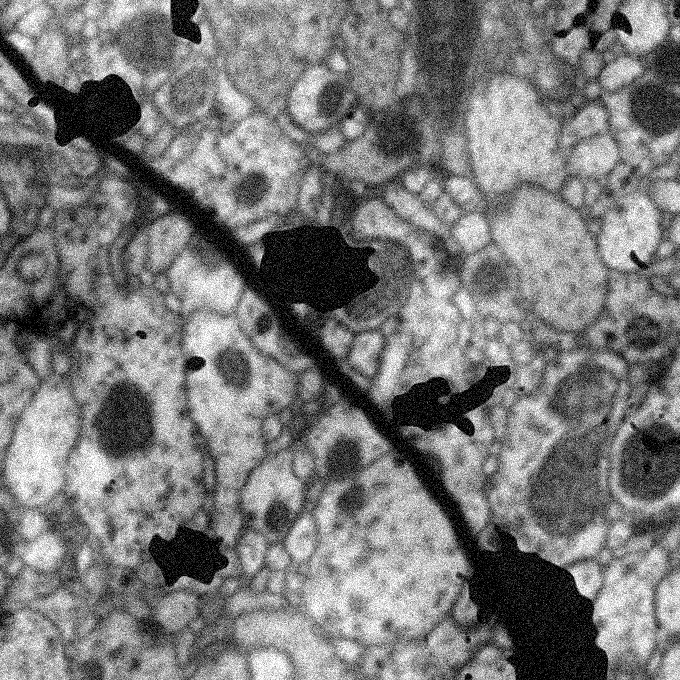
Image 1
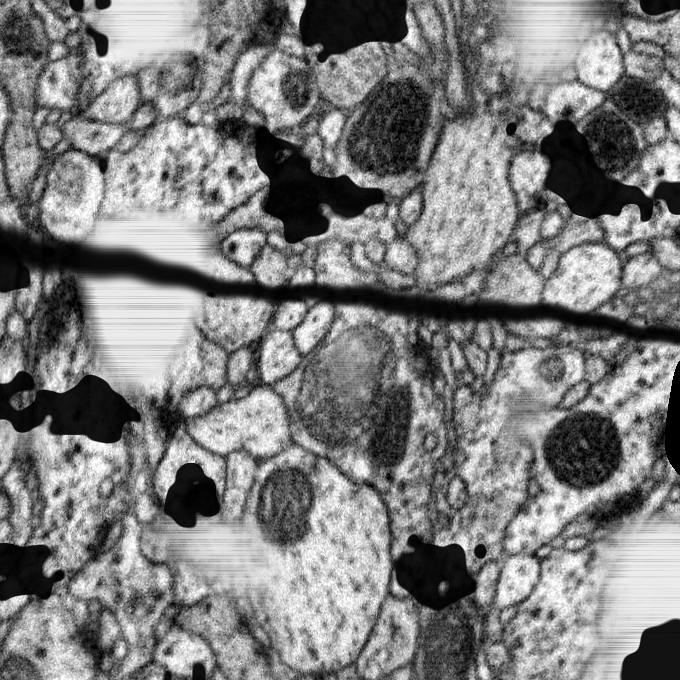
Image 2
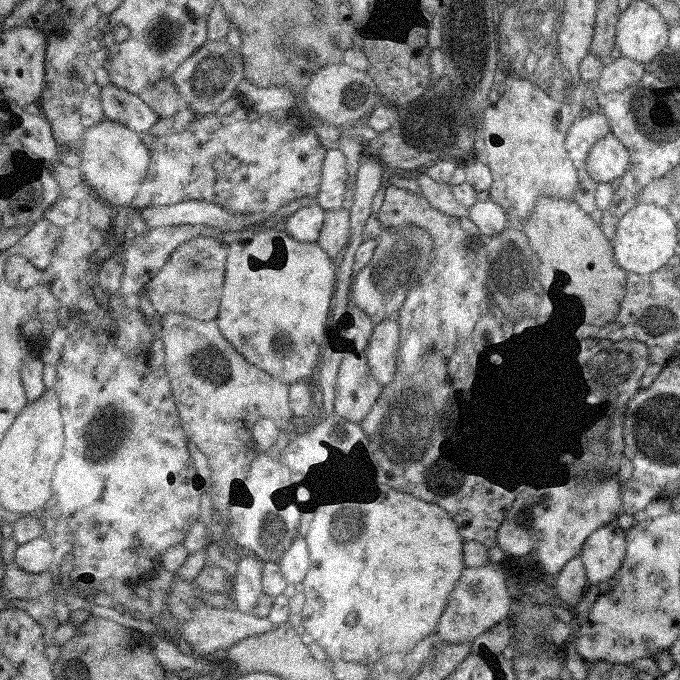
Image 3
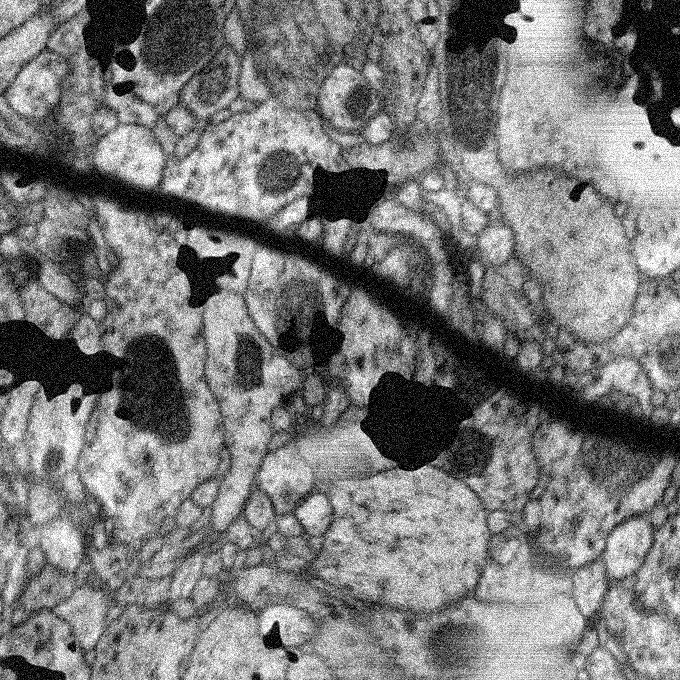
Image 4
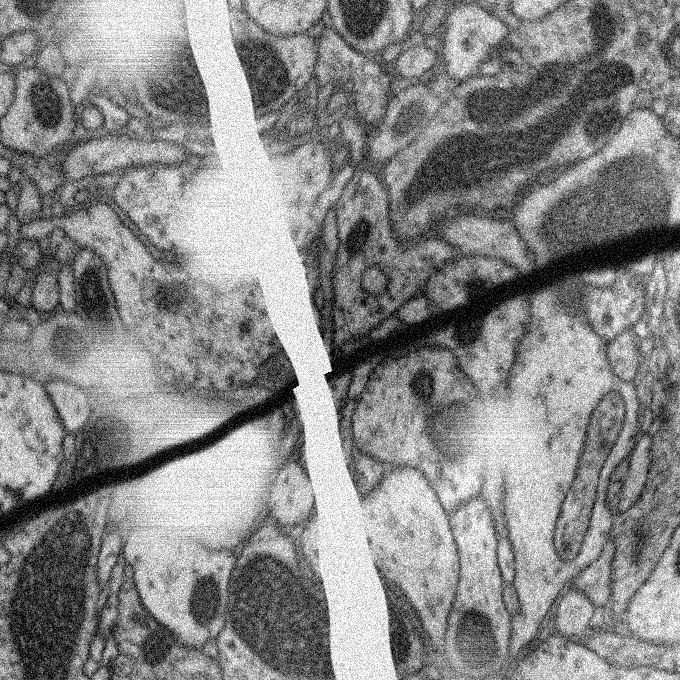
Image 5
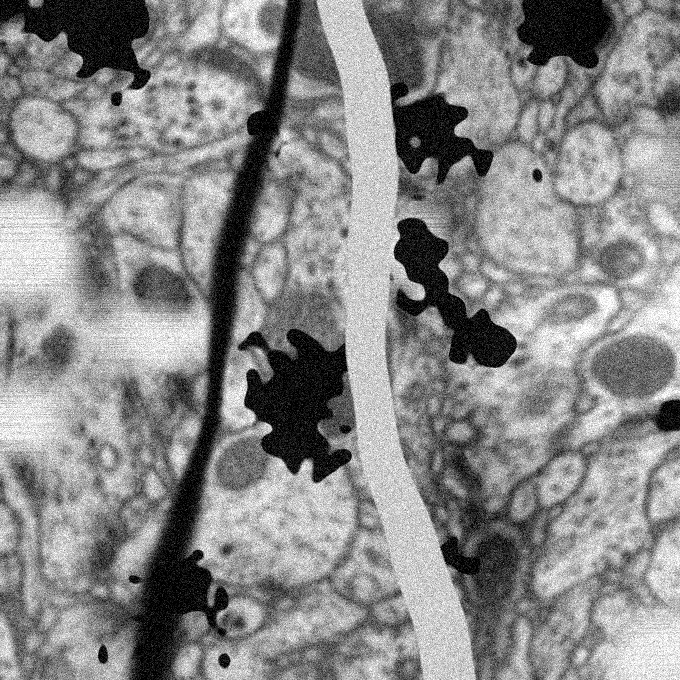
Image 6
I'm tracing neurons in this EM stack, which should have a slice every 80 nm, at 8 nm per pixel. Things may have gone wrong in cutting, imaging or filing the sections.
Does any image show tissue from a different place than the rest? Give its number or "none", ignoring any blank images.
5

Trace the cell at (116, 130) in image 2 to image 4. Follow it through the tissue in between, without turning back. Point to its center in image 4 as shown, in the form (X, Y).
(131, 112)

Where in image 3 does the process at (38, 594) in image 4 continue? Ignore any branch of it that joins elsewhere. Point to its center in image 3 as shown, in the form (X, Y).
(19, 585)

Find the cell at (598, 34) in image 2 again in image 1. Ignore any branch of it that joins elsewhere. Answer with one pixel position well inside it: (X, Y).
(642, 24)

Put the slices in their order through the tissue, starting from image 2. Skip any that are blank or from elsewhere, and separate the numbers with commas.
2, 6, 3, 1, 4

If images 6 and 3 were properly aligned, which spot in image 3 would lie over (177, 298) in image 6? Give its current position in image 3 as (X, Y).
(222, 358)

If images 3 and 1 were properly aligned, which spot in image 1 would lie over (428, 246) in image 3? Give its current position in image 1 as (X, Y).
(406, 270)

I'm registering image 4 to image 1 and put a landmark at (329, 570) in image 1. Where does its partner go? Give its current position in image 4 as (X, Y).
(348, 545)

